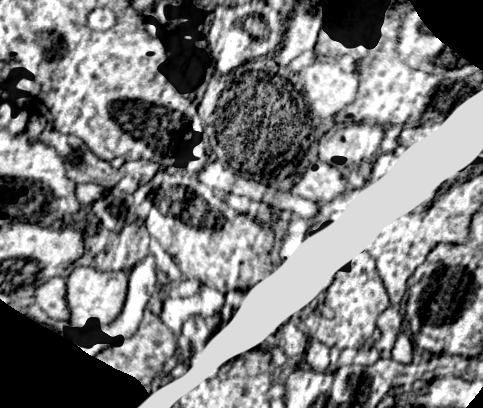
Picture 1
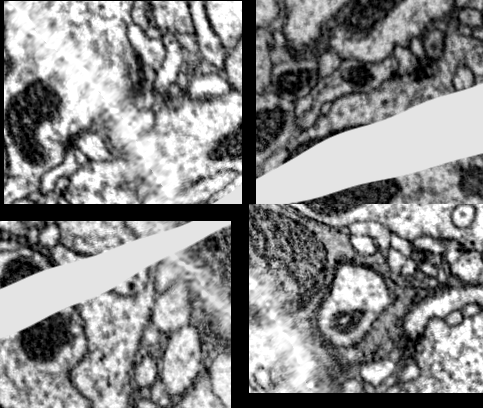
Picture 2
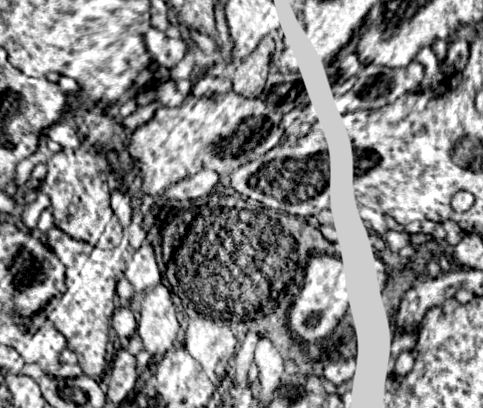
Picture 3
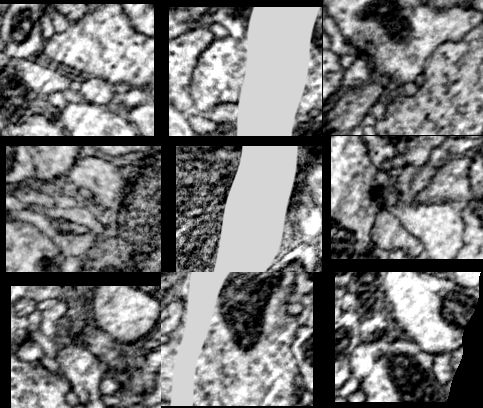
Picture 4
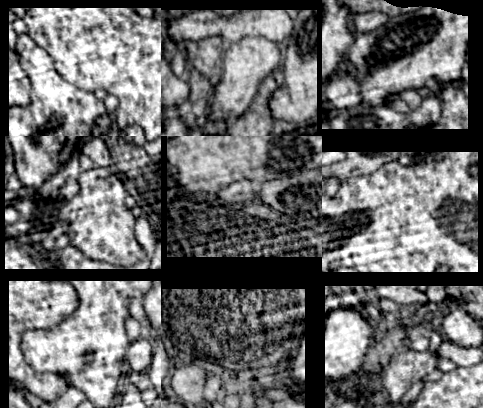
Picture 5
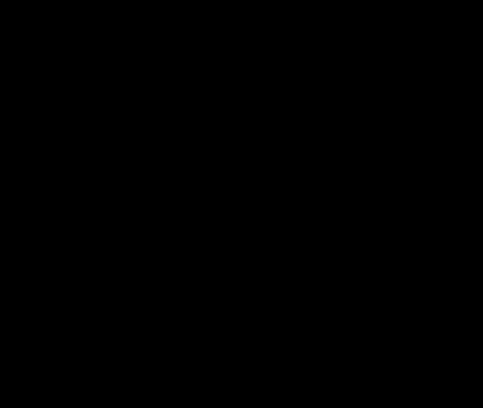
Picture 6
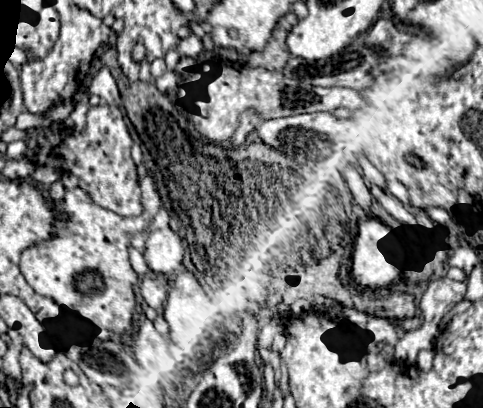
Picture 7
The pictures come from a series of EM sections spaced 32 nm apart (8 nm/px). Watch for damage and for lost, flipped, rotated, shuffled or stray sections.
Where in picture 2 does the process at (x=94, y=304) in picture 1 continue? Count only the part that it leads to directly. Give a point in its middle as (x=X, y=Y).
(x=231, y=7)

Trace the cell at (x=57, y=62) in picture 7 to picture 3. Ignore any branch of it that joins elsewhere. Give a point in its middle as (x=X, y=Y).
(x=4, y=111)

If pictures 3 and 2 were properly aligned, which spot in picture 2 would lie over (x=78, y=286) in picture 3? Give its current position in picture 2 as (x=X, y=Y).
(x=97, y=342)

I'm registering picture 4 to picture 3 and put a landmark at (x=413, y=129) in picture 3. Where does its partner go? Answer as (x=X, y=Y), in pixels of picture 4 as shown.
(x=268, y=380)

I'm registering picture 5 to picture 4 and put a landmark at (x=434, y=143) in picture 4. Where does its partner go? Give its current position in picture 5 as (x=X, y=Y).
(x=166, y=77)

